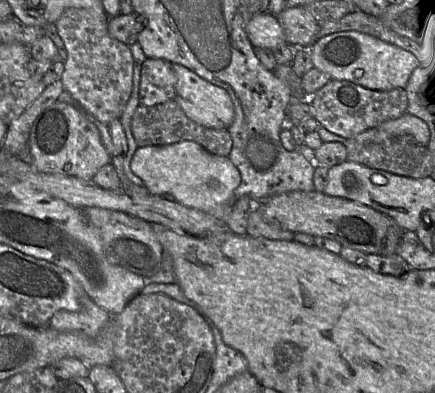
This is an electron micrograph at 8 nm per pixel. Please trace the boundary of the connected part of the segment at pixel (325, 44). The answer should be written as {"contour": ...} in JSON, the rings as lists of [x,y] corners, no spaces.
{"contour":[[[358,31],[336,32],[318,38],[311,46],[311,56],[313,66],[329,74],[331,79],[350,81],[378,91],[404,89],[418,65],[418,56],[410,51]]]}

